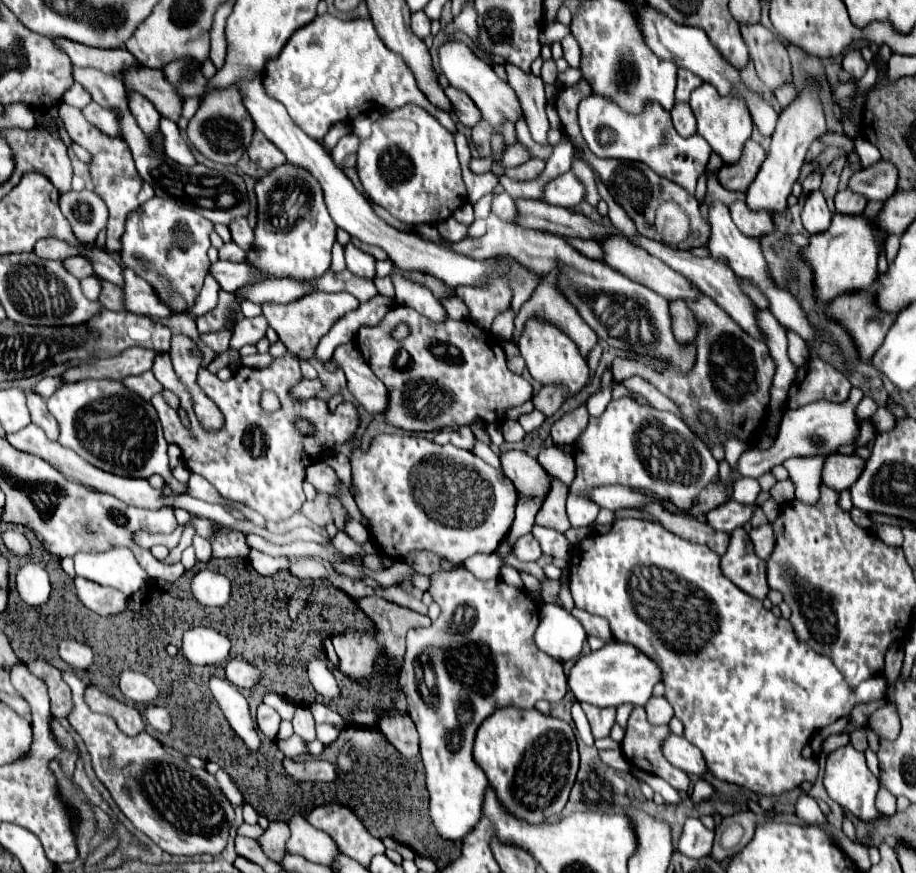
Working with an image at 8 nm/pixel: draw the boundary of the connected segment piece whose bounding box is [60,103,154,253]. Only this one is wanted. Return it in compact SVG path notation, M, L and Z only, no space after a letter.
M66 103L60 105L60 117L64 121L64 127L70 135L70 139L74 139L78 145L82 145L84 149L88 149L92 153L92 165L90 165L90 175L92 175L92 183L96 193L104 199L104 203L108 205L110 217L108 217L108 237L106 237L106 249L112 253L120 253L122 247L122 233L124 233L124 221L128 217L130 211L136 211L142 203L146 203L146 199L154 197L154 189L138 175L130 149L126 147L126 141L122 139L110 139L104 133L100 133L96 127L92 127L80 109L70 107Z

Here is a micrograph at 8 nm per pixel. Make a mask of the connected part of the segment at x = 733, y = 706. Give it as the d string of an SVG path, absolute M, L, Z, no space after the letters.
M618 519L618 521L614 521L614 525L608 533L592 533L586 539L582 539L580 543L576 543L572 547L572 557L570 557L570 591L572 591L572 599L574 599L576 607L580 607L588 613L606 617L610 621L610 629L612 629L612 635L616 641L630 643L630 645L638 647L642 653L646 653L650 659L654 659L658 663L658 667L664 671L662 681L666 685L666 699L674 707L674 715L684 723L684 737L704 753L710 773L714 777L718 777L720 781L742 785L742 787L746 787L754 793L760 793L760 795L780 795L784 791L798 787L802 781L814 783L814 779L818 775L818 761L814 757L812 759L802 757L802 747L808 743L812 733L816 733L818 729L822 729L826 725L832 725L840 717L846 717L854 705L878 701L878 699L884 699L884 695L886 695L884 677L868 679L868 681L860 683L856 693L850 691L842 673L836 669L836 665L826 655L820 655L814 649L810 649L810 645L798 641L798 637L794 635L794 631L790 627L790 621L786 621L782 617L774 617L774 613L770 609L766 609L762 605L762 601L756 601L754 597L742 593L732 581L724 579L724 575L720 571L720 557L714 555L714 551L710 551L706 545L688 543L682 537L666 531L658 523L640 521L640 519Z

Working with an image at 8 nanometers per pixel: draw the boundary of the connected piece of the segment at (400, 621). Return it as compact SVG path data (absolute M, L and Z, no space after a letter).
M364 597L358 601L358 607L362 607L362 611L374 621L376 625L376 633L374 635L362 635L362 633L346 633L346 635L340 635L340 637L334 637L332 643L334 643L334 649L338 653L338 659L340 659L340 671L350 675L352 679L360 681L362 685L368 685L368 679L374 675L374 659L380 657L380 655L386 655L390 657L396 665L402 663L404 659L404 649L406 649L406 633L408 629L412 627L428 627L432 621L428 615L420 615L412 609L406 609L406 607L400 607L392 601L386 601L384 597Z

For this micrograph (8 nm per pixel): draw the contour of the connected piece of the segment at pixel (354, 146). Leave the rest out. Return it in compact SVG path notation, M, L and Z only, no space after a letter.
M348 133L338 141L338 145L332 149L332 161L336 167L354 167L356 165L356 151L358 151L360 139L354 133Z

